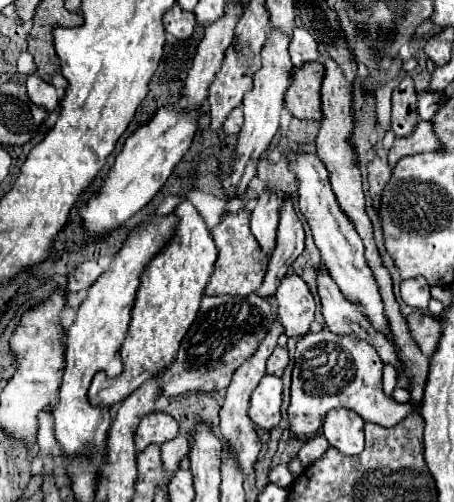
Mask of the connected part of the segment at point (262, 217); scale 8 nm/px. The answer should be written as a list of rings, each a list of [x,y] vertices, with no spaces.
[[[264,188],[264,192],[258,196],[258,204],[252,210],[252,220],[250,228],[256,240],[260,242],[262,250],[270,254],[276,244],[276,228],[278,228],[278,214],[280,214],[282,200],[270,190]]]

